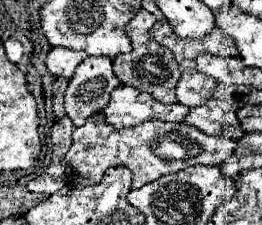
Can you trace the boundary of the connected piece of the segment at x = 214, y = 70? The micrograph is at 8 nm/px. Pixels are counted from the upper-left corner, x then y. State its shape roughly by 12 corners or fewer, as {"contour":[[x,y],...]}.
{"contour":[[198,57],[198,69],[216,81],[230,83],[242,63],[214,57]]}

